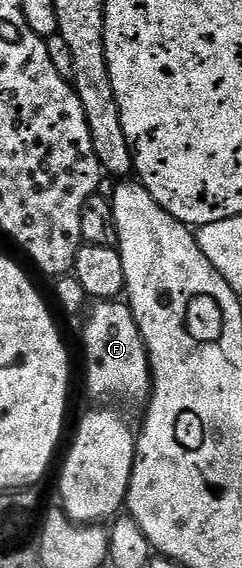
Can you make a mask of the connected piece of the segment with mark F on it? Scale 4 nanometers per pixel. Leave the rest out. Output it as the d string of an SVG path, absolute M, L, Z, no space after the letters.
M124 300L116 301L99 301L92 306L94 309L88 310L89 318L85 321L85 385L89 388L89 393L94 397L97 403L117 403L113 401L126 401L129 405L144 406L149 400L149 394L153 391L153 373L149 369L149 352L143 343L143 335L139 331L139 327L135 323L135 315L131 311L131 307Z

